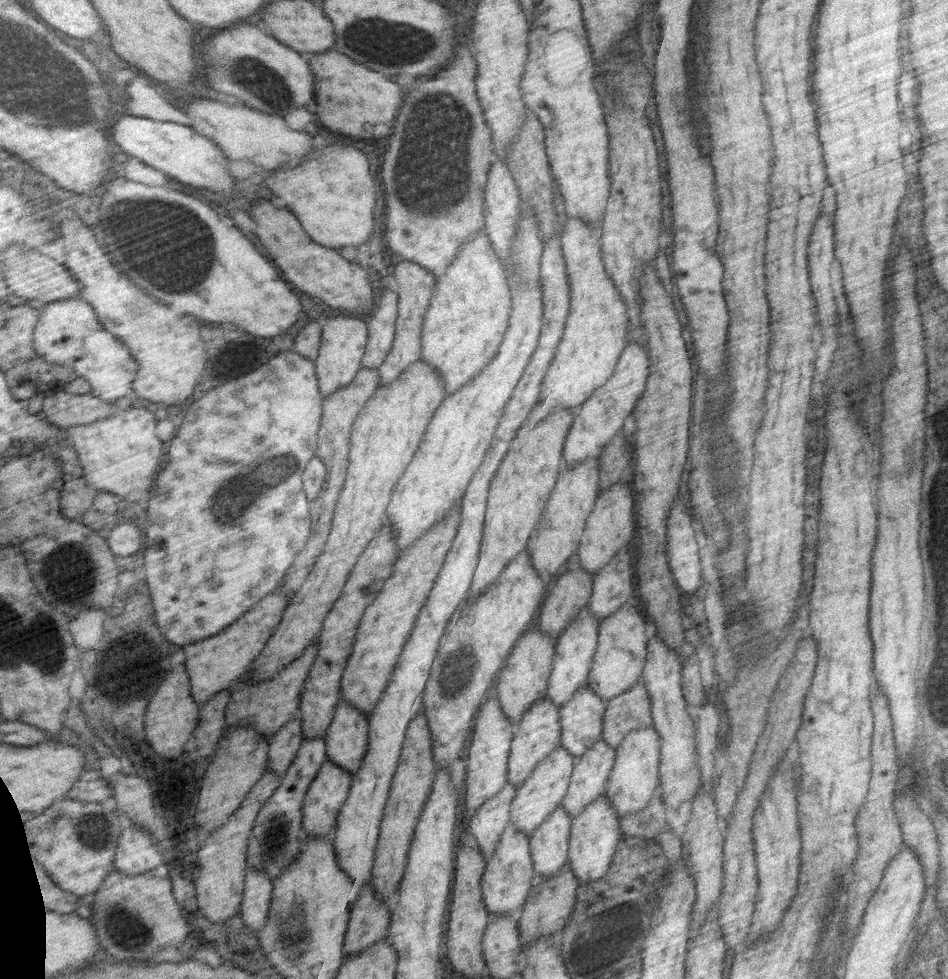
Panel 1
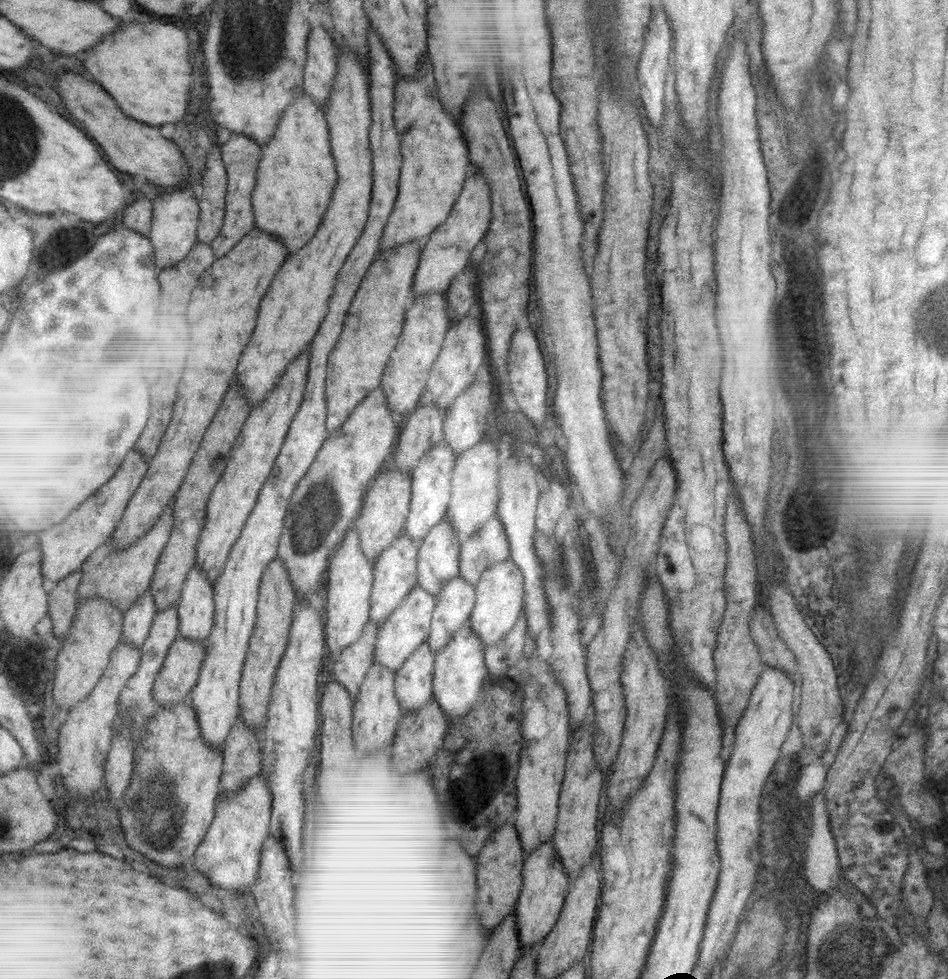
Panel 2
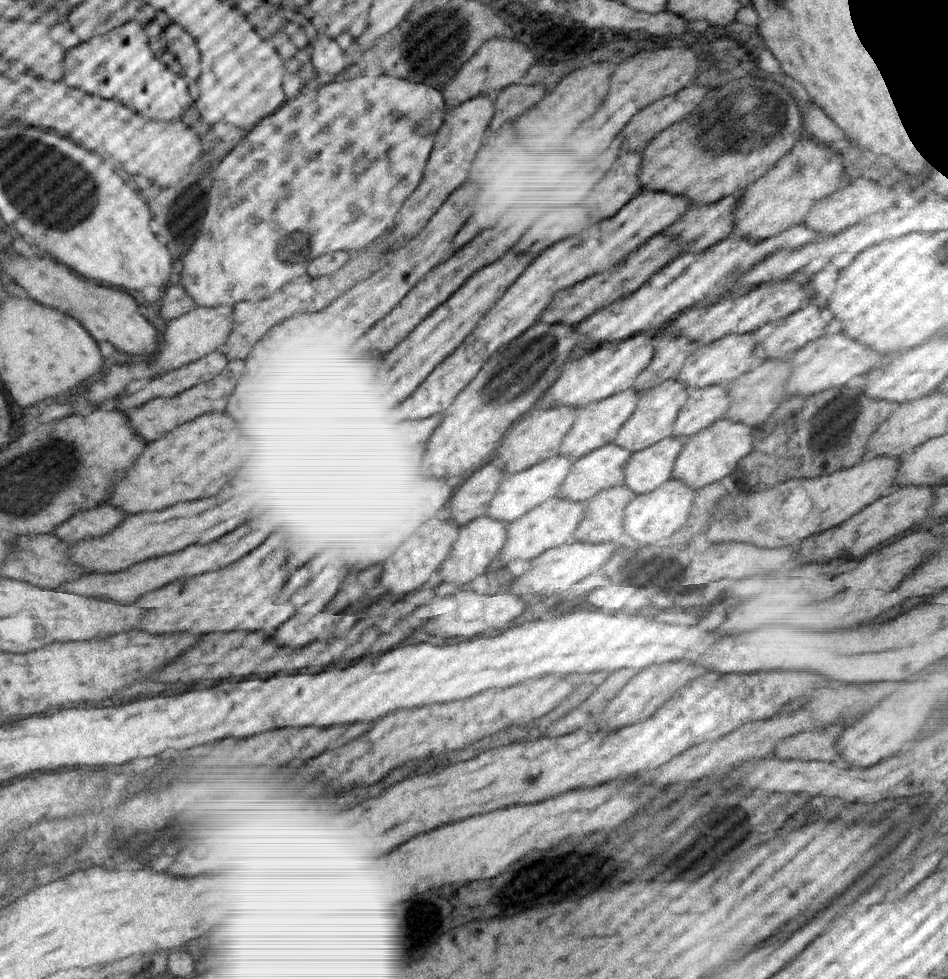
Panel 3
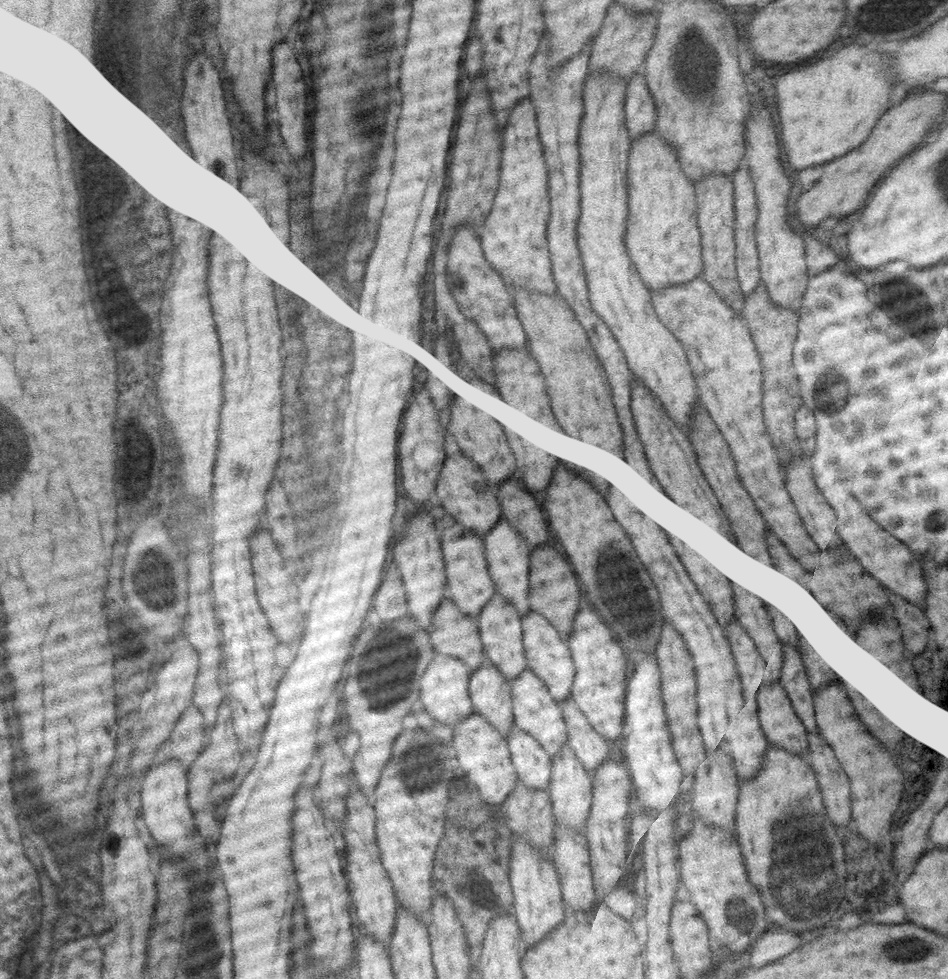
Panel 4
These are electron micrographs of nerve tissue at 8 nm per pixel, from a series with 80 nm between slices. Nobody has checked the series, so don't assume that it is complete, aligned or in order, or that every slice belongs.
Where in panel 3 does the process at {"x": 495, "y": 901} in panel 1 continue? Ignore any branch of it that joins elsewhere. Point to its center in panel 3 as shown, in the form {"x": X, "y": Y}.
{"x": 717, "y": 362}

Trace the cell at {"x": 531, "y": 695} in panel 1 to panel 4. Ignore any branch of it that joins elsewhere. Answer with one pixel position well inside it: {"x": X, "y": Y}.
{"x": 553, "y": 592}

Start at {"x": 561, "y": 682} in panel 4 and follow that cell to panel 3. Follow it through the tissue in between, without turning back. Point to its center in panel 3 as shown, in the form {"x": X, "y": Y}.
{"x": 597, "y": 424}

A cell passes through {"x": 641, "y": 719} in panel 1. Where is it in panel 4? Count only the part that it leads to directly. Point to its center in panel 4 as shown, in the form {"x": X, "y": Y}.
{"x": 454, "y": 634}

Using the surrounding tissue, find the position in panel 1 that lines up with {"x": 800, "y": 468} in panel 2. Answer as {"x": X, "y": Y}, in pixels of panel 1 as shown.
{"x": 947, "y": 641}

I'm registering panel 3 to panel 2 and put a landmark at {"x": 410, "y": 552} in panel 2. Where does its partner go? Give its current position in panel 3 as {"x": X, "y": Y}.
{"x": 591, "y": 443}

